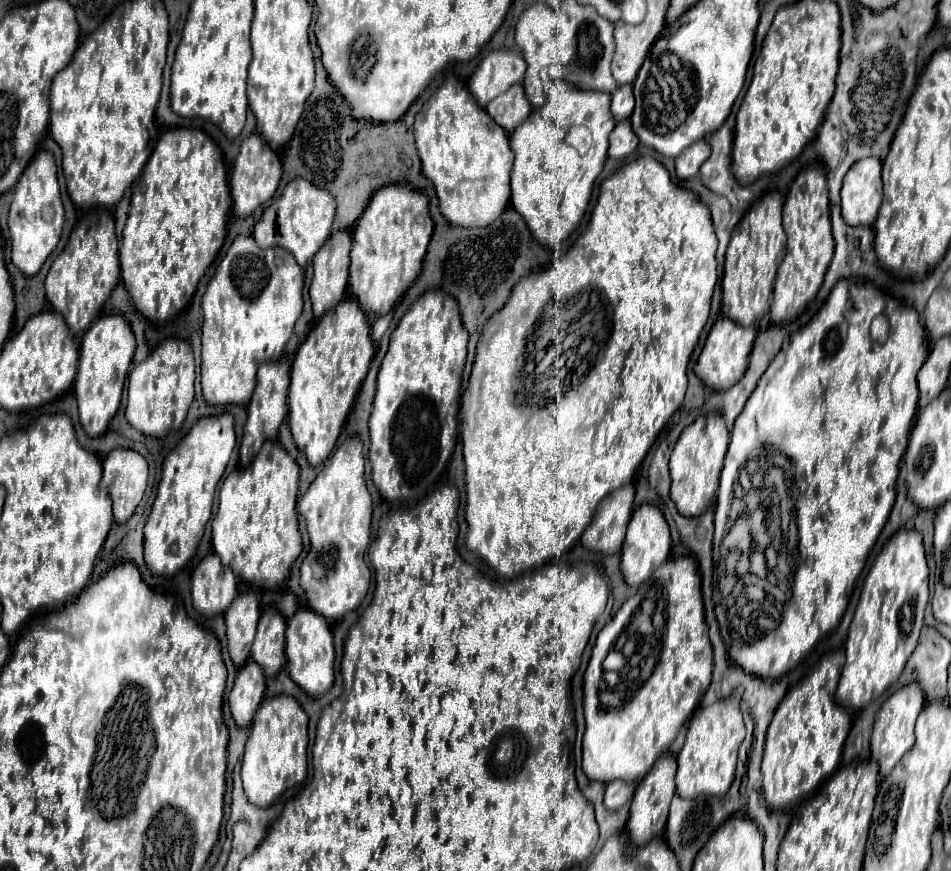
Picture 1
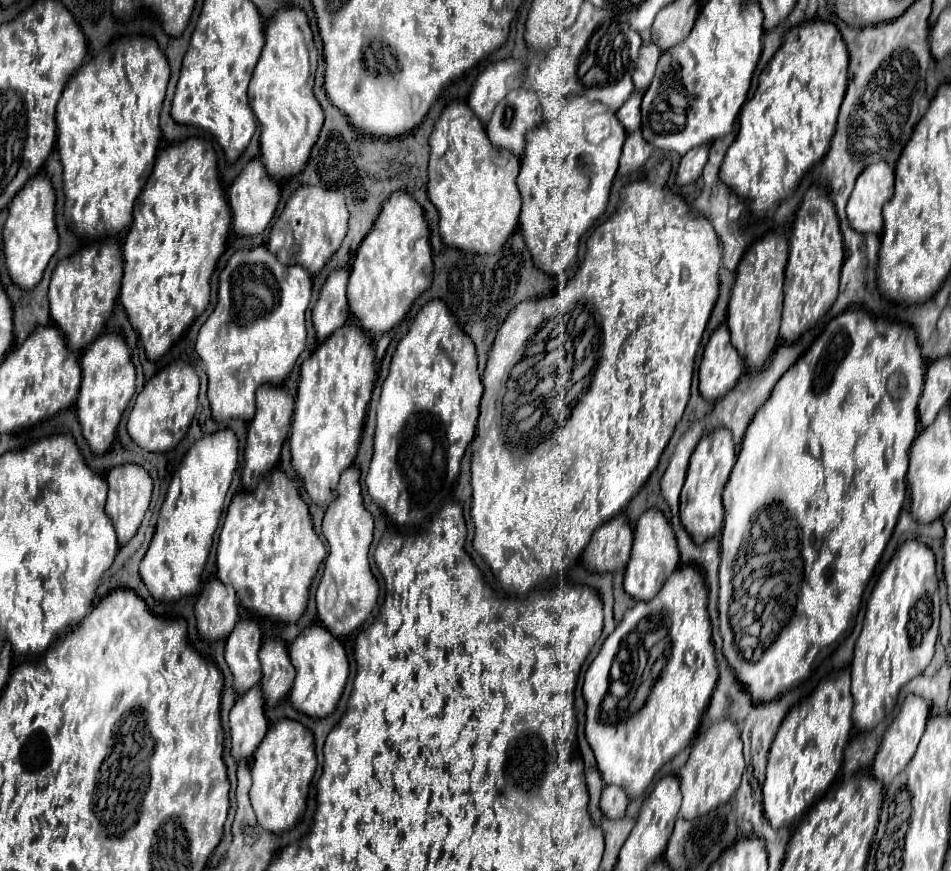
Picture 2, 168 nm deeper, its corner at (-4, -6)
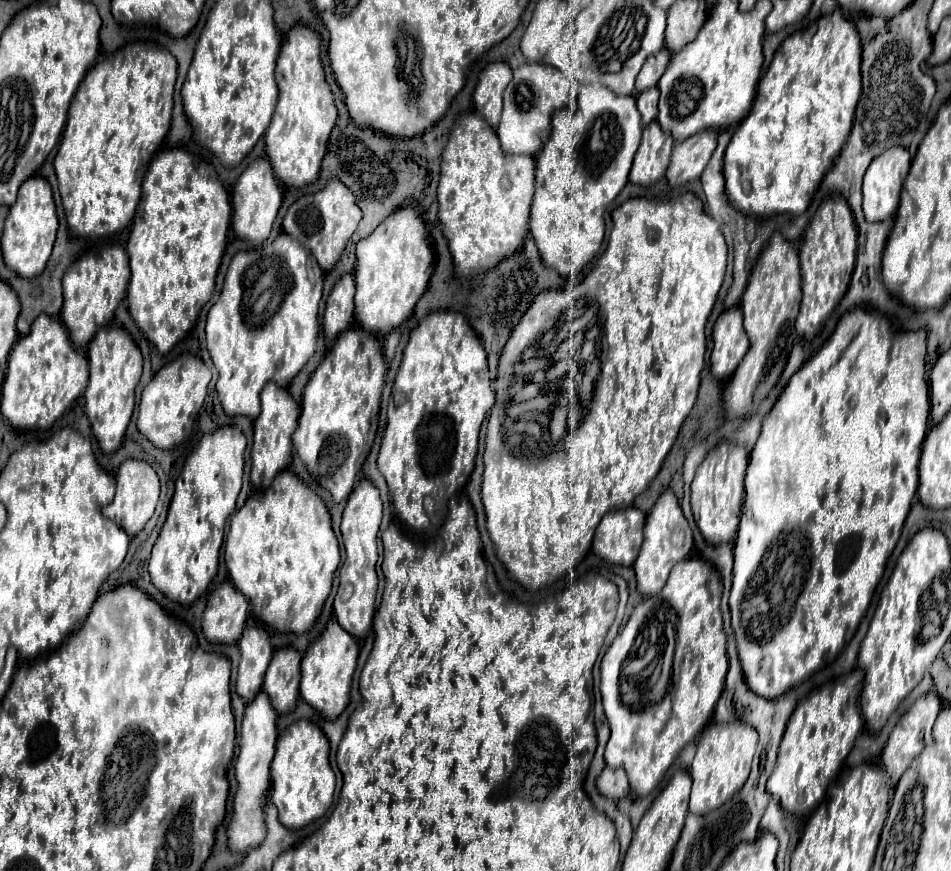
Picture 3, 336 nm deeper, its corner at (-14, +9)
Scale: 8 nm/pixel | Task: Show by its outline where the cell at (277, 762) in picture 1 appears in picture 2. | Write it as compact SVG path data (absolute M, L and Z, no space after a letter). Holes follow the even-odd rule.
M282 719L270 725L266 739L252 759L250 799L258 817L258 825L270 833L290 831L304 815L310 783L316 771L316 753L312 733L298 721Z

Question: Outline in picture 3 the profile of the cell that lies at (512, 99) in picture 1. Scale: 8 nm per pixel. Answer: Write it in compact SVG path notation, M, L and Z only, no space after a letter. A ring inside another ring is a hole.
M524 64L514 70L514 78L504 92L504 112L496 128L506 154L538 154L550 136L550 114L568 102L566 76L546 64Z

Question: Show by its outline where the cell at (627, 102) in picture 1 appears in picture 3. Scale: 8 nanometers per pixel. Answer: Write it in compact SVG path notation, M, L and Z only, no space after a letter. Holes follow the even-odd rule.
M648 88L636 96L638 112L642 114L642 124L650 124L658 116L658 88Z

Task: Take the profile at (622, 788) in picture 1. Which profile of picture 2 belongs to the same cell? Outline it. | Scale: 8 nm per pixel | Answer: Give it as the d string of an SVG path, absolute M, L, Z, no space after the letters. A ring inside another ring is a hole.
M616 785L604 787L602 799L600 799L600 811L606 817L610 817L610 819L624 817L626 805L628 805L628 797L626 797L626 793L620 787L616 787Z

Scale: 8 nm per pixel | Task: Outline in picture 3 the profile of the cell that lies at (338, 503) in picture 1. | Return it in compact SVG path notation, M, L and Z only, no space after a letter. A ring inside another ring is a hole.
M364 476L358 478L356 488L352 490L346 508L342 512L342 540L346 550L346 560L340 566L340 586L334 598L334 614L338 624L352 634L354 638L364 638L372 626L374 618L374 604L376 604L376 590L378 590L378 576L376 576L376 560L378 560L378 528L382 522L382 500L378 488Z

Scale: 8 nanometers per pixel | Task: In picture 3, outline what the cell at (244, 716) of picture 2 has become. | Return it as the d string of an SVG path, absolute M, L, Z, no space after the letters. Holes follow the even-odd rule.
M260 690L260 696L252 700L246 706L242 728L240 728L240 752L236 758L236 780L238 780L238 796L234 802L234 818L228 826L228 838L230 848L236 852L248 852L256 844L264 840L264 814L260 812L262 800L266 798L266 792L270 788L270 762L274 758L274 746L278 738L276 730L276 712L266 696L266 692Z

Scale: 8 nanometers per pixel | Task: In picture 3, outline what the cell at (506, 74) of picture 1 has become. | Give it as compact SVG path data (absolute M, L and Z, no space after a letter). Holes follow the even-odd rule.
M492 62L482 74L474 90L474 110L496 128L502 112L502 94L512 80L512 68L506 62Z

